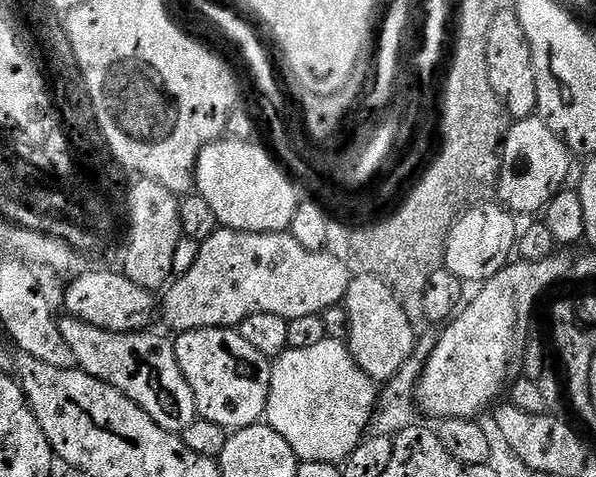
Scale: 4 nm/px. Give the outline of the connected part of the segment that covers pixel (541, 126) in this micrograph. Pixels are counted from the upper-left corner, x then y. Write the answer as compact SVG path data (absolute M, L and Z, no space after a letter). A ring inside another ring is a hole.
M540 117L518 119L510 126L504 139L503 159L507 164L507 174L499 187L499 196L501 195L502 199L500 202L512 211L514 216L522 217L521 215L533 215L536 211L537 214L544 212L558 191L566 186L565 178L569 175L571 152L566 147L564 140L557 136Z

